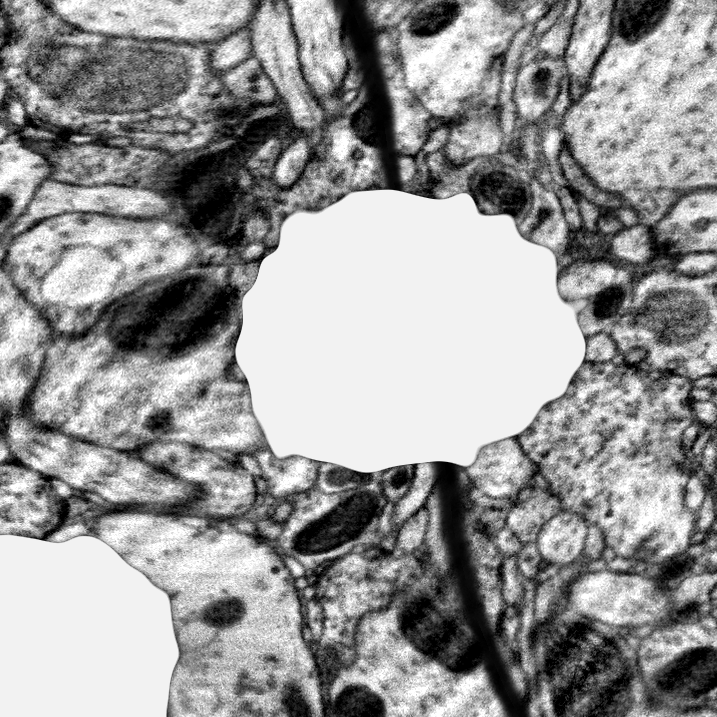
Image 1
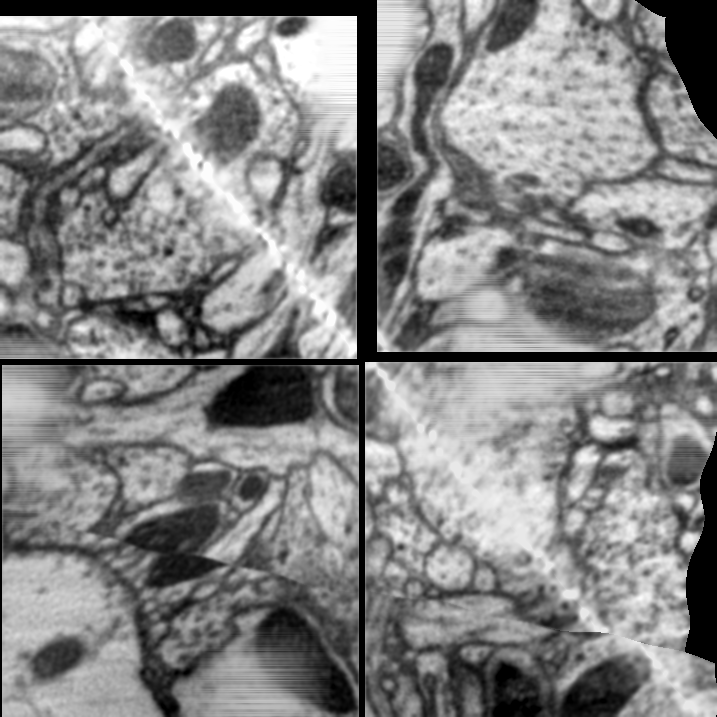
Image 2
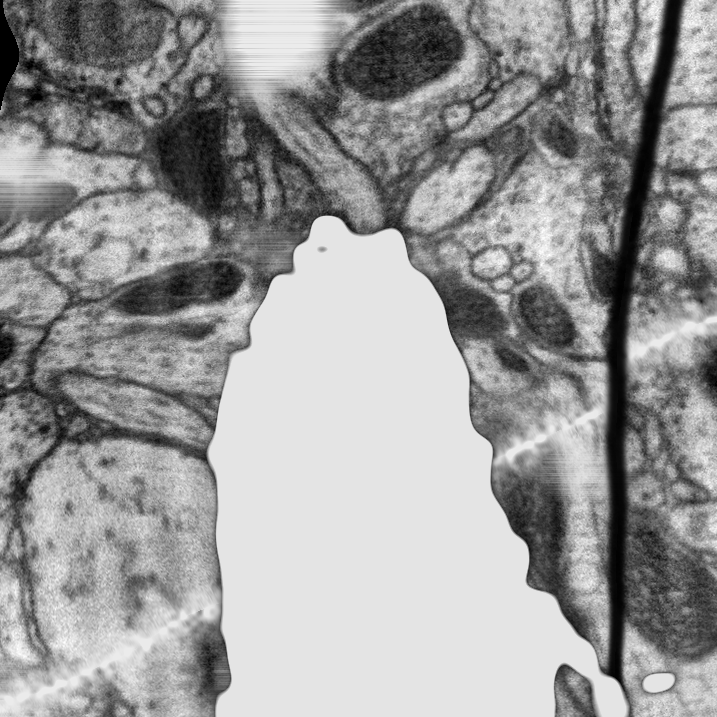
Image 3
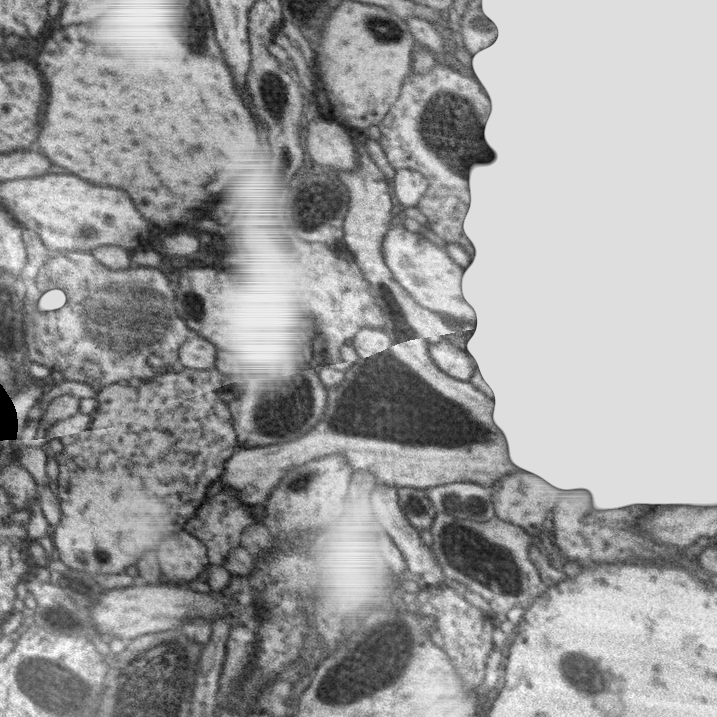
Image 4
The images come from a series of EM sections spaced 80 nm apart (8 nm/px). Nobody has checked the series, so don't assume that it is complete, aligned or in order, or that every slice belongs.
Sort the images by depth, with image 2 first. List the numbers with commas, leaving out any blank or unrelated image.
2, 4, 1, 3

